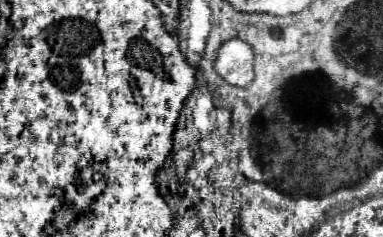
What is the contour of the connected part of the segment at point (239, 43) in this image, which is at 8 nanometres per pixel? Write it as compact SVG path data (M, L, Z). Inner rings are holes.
M230 39L218 49L214 67L218 75L236 87L248 87L254 79L254 53L252 47L242 39Z

